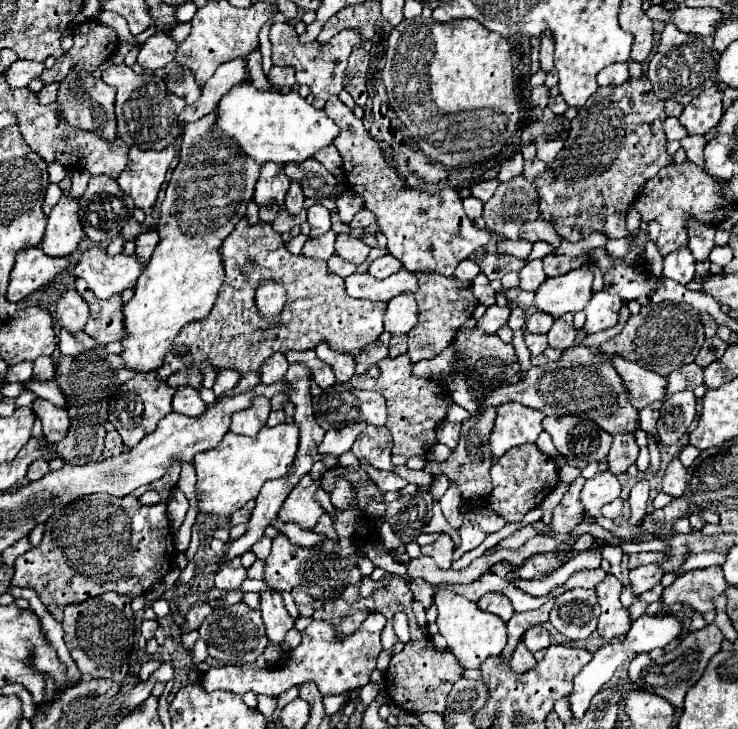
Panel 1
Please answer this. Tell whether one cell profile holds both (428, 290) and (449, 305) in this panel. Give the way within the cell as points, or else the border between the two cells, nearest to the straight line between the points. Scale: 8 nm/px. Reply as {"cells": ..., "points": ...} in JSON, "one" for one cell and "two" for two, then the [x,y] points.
{"cells":"one","points":[[443,297]]}

